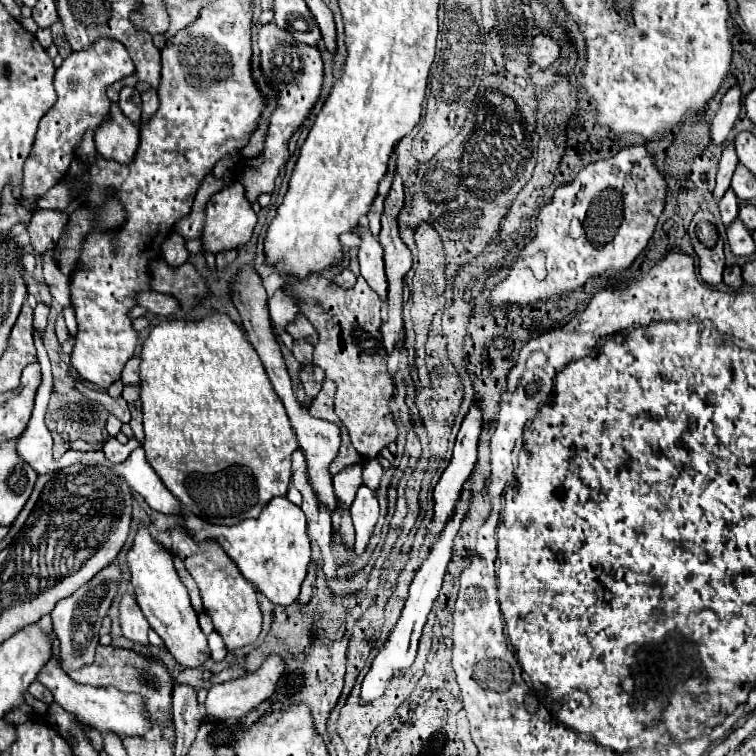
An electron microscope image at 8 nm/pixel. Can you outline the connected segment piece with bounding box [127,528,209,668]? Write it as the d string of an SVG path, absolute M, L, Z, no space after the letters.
M141 528L139 534L135 536L135 544L127 554L127 564L131 568L131 582L135 586L135 598L137 604L151 624L151 628L161 636L165 648L173 654L173 658L189 668L201 666L209 658L209 646L207 646L207 636L201 632L197 614L189 602L187 588L181 584L175 568L173 568L173 558L171 554L161 548L147 528Z

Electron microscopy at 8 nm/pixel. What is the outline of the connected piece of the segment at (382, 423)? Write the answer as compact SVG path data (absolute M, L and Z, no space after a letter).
M311 274L303 282L289 280L285 290L305 300L303 312L319 332L313 364L321 366L327 378L337 384L335 414L343 426L347 426L357 452L367 460L377 458L385 446L397 440L397 426L389 408L389 400L395 392L395 380L387 372L387 352L385 346L381 346L383 322L379 316L381 302L377 300L377 294L361 276L353 288L345 290L319 274Z

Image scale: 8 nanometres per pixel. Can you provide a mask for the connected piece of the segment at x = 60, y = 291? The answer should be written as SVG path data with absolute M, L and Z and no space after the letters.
M55 247L42 254L44 259L43 277L50 293L62 307L71 306L70 277L64 275L53 261Z

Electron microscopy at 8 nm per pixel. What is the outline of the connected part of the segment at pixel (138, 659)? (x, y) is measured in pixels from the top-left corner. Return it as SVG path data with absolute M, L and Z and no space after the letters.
M97 646L95 662L89 666L83 666L79 670L71 670L69 676L75 682L89 684L89 686L115 686L123 692L135 692L145 698L149 720L153 726L159 726L169 720L171 712L171 694L173 694L173 682L167 672L167 668L159 660L147 660L145 656L139 656L133 650L119 650L113 646Z

